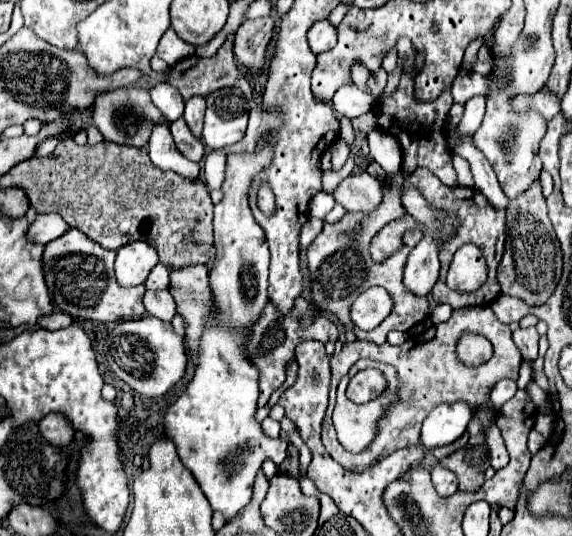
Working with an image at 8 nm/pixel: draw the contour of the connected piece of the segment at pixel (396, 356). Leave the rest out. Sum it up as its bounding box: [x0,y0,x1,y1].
[322,305,522,471]

